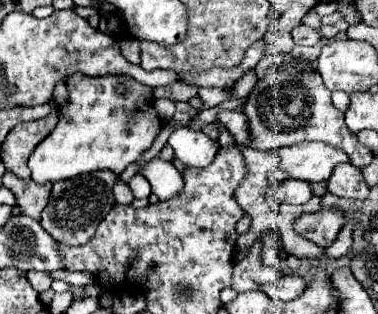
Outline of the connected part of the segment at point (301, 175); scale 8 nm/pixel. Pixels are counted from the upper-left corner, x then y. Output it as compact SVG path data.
M320 141L284 147L278 151L278 155L280 167L286 169L292 179L304 179L308 183L328 181L338 163L350 163L344 151Z

